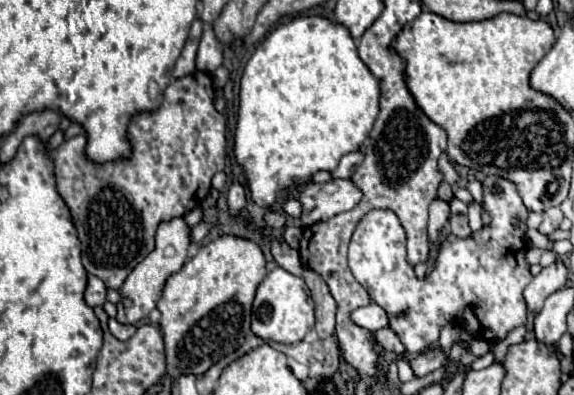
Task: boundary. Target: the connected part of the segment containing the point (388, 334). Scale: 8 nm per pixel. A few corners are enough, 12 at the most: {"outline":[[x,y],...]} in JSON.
{"outline":[[390,327],[376,331],[378,345],[388,351],[404,353],[404,345]]}

